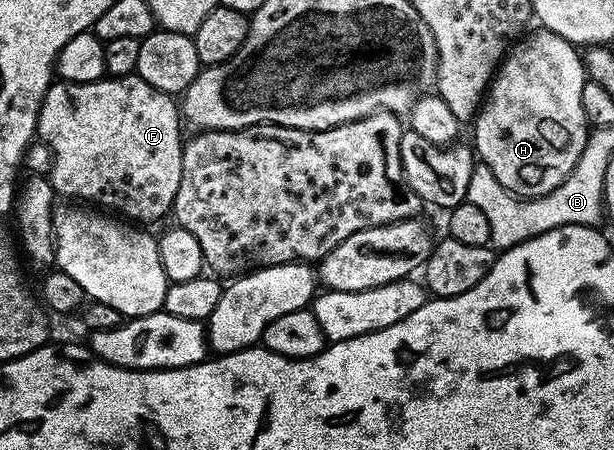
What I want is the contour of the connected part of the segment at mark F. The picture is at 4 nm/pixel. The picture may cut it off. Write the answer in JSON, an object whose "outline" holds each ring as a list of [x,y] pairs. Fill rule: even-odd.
{"outline":[[[117,75],[104,77],[92,83],[65,83],[55,81],[48,91],[42,92],[43,104],[39,110],[39,126],[37,135],[42,142],[49,145],[51,150],[51,188],[55,190],[56,196],[65,198],[67,201],[82,201],[87,205],[94,205],[99,209],[106,209],[116,216],[127,221],[134,221],[139,225],[151,225],[154,219],[159,219],[163,214],[170,212],[175,205],[177,189],[181,185],[181,173],[183,172],[183,144],[185,142],[184,128],[181,126],[181,107],[172,96],[161,93],[161,89],[153,89],[149,81],[145,81],[140,75]]]}

